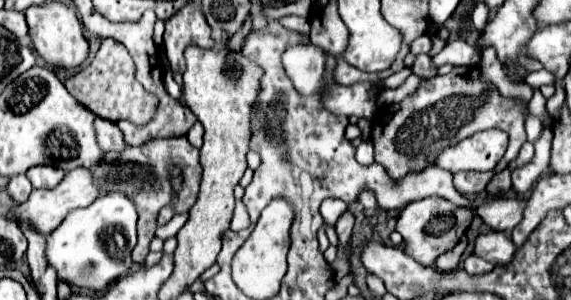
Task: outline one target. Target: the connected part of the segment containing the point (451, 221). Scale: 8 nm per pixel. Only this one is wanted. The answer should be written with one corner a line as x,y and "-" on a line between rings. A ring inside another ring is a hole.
426,197
420,201
408,203
400,211
396,231
404,237
404,253
408,253
422,267
432,267
436,257
454,249
460,243
460,239
470,229
472,219
474,219
474,213
468,209
456,207
450,201
440,199
440,197

